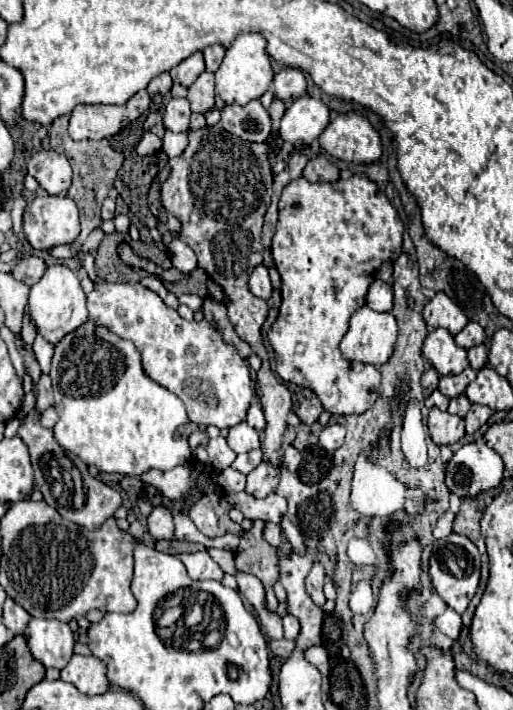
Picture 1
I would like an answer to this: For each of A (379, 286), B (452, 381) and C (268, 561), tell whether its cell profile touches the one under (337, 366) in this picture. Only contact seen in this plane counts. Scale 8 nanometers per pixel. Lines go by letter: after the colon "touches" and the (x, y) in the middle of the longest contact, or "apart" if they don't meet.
A: touches (367, 290)
B: apart
C: apart

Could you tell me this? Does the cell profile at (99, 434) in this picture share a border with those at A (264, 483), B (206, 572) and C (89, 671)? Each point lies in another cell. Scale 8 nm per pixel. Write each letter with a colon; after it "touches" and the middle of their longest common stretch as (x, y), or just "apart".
A: apart
B: apart
C: apart

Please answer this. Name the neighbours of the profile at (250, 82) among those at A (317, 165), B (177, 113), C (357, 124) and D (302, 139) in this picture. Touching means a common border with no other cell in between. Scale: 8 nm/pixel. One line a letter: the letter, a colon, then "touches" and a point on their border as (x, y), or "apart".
A: apart
B: apart
C: apart
D: apart

